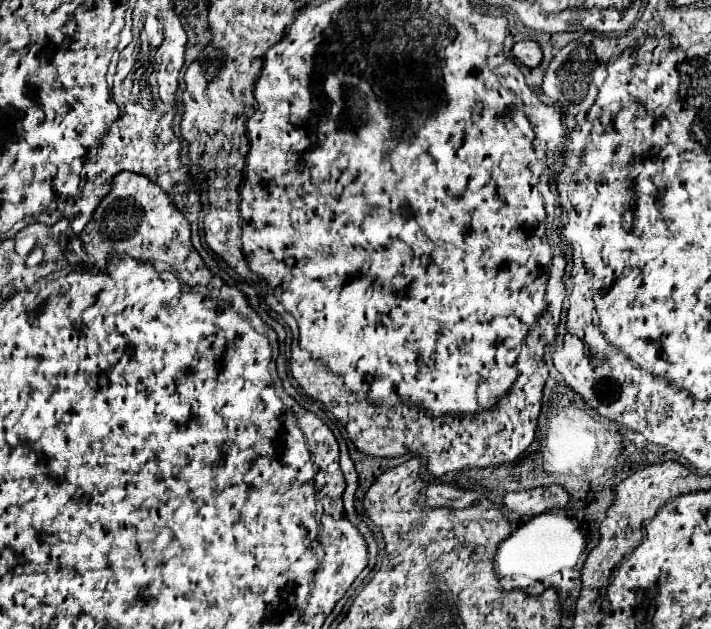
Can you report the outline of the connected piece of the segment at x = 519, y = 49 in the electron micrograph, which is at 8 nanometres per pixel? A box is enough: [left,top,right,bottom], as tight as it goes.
[512,40,542,68]

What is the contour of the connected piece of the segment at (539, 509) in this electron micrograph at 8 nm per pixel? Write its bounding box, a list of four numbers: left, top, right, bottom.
[504,486,570,516]

